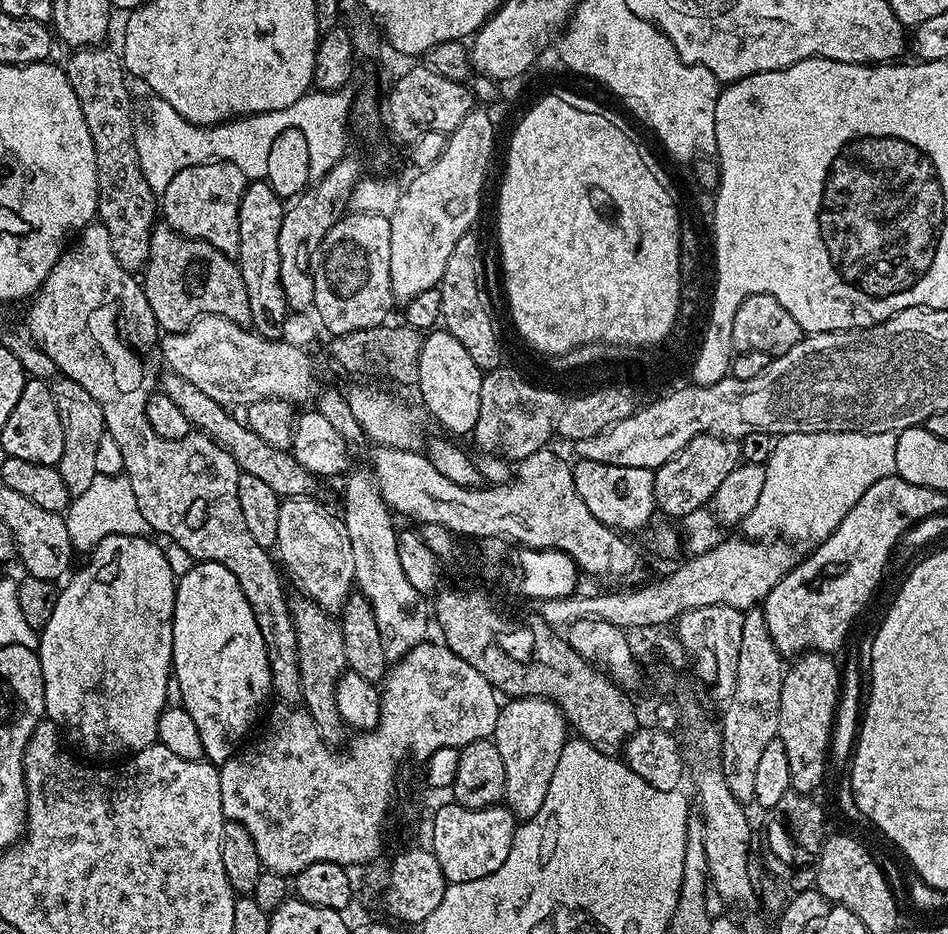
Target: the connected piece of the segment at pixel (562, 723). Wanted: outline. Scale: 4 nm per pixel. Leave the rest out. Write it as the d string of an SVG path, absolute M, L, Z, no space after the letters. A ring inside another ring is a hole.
M522 696L509 699L507 703L501 707L490 739L498 746L502 766L506 769L503 803L517 821L523 822L534 818L546 799L546 790L550 790L550 778L554 778L558 757L570 739L570 725L560 707L545 696Z

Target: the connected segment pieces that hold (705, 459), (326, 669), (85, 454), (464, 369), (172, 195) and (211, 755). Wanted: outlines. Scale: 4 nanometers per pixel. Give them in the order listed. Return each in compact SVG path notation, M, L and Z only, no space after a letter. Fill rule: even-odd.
M699 436L690 441L674 458L655 469L656 481L654 494L656 507L668 516L683 518L699 508L711 505L718 486L730 472L742 463L740 459L740 441L726 440L723 436Z
M296 594L288 601L290 618L294 624L294 634L298 638L298 670L300 671L300 695L303 707L307 708L318 734L323 740L336 742L342 730L343 721L338 714L336 683L346 671L346 646L342 646L342 630L339 619L330 618L308 596Z
M67 378L57 379L52 384L52 393L64 427L62 458L58 467L62 474L62 482L66 482L69 497L74 497L83 494L90 486L90 482L94 482L96 477L98 442L102 442L102 438L106 434L104 415L102 414L102 406L98 406L98 402L94 402L94 398L90 398L90 394L86 394L86 390L82 390L82 386L78 382Z
M432 330L424 336L421 361L418 362L418 390L428 407L428 412L453 437L464 436L473 431L478 422L478 406L484 373L466 354L462 342L447 330ZM456 435L456 436L455 436Z
M210 160L202 165L189 166L174 175L162 194L158 208L163 223L184 236L210 242L210 246L222 250L222 254L239 257L238 210L242 206L245 187L242 170L228 161Z
M196 562L188 573L176 581L172 670L182 686L183 708L188 711L190 718L194 718L194 726L198 726L205 757L217 766L225 764L253 731L252 723L256 715L258 720L260 707L272 692L272 679L266 642L262 642L262 630L258 630L258 622L254 622L254 610L250 610L250 602L246 602L246 594L242 594L238 578L234 578L234 574L218 562Z

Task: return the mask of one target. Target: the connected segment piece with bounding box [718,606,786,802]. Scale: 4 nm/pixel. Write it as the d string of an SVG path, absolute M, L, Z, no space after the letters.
M763 607L747 609L742 622L742 646L738 649L738 678L734 678L734 690L723 705L724 721L718 724L722 774L734 798L741 802L752 800L758 761L768 743L778 737L780 695L785 671L785 657L774 646L770 630L766 630Z

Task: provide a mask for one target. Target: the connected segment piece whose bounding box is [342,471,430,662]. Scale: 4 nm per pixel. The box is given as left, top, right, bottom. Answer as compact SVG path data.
M367 471L350 472L343 477L345 480L342 519L346 526L346 534L350 534L350 551L354 553L354 584L359 595L364 596L366 602L370 602L370 610L374 610L374 622L378 626L378 635L382 638L382 650L386 650L386 658L395 662L401 660L410 650L414 650L414 646L429 639L430 604L426 596L410 584L405 571L402 570L401 561L398 559L398 528L392 525L393 513L388 503L380 497L375 479Z

